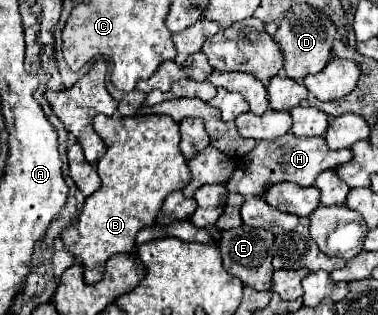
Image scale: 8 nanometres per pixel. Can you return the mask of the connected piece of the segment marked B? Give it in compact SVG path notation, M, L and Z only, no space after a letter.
M97 114L93 126L107 146L107 152L97 162L101 186L87 196L77 220L61 230L63 246L81 262L87 284L101 280L109 256L131 252L137 232L155 222L165 196L183 190L189 182L187 160L179 150L179 124L171 118L157 114L129 118Z

